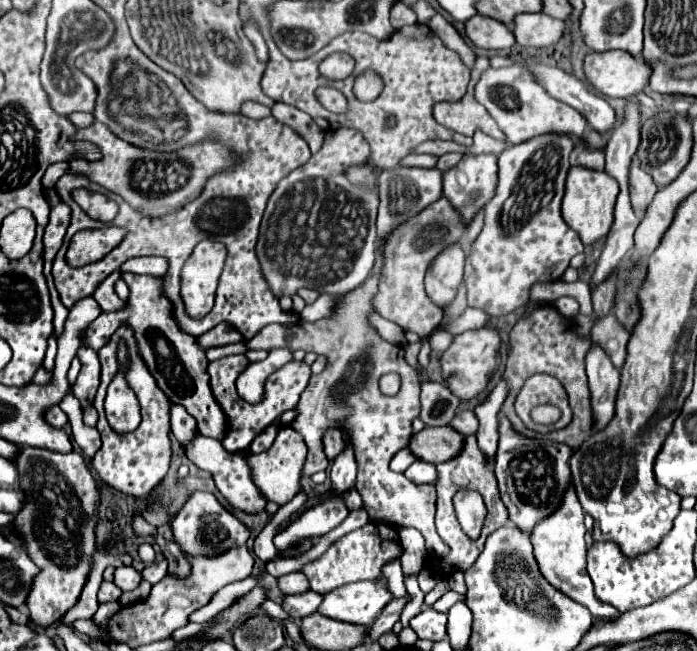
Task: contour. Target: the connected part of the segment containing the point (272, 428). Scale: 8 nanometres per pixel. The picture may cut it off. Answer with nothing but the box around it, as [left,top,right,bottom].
[249,424,278,454]

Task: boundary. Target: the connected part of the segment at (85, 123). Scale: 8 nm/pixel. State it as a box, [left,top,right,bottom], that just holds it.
[69,112,95,128]

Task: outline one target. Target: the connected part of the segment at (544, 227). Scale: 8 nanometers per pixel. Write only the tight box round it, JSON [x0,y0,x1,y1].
[465,134,583,316]

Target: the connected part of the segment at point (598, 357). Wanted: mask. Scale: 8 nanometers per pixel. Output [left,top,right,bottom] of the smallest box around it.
[585,342,619,428]

